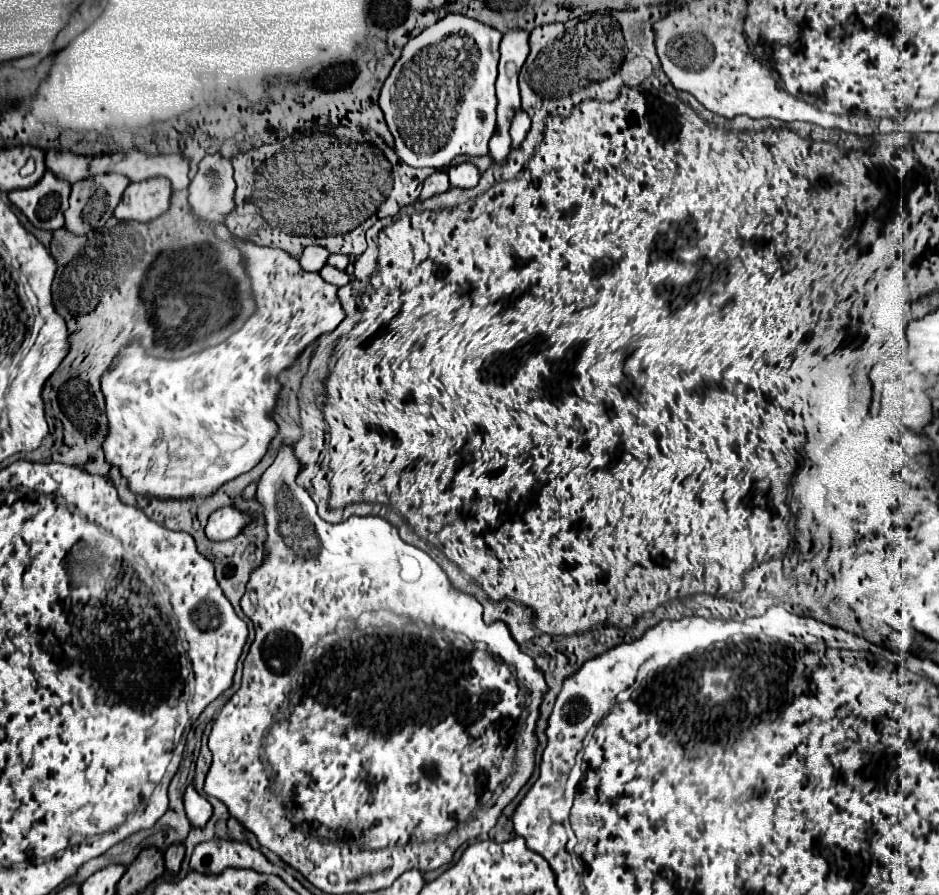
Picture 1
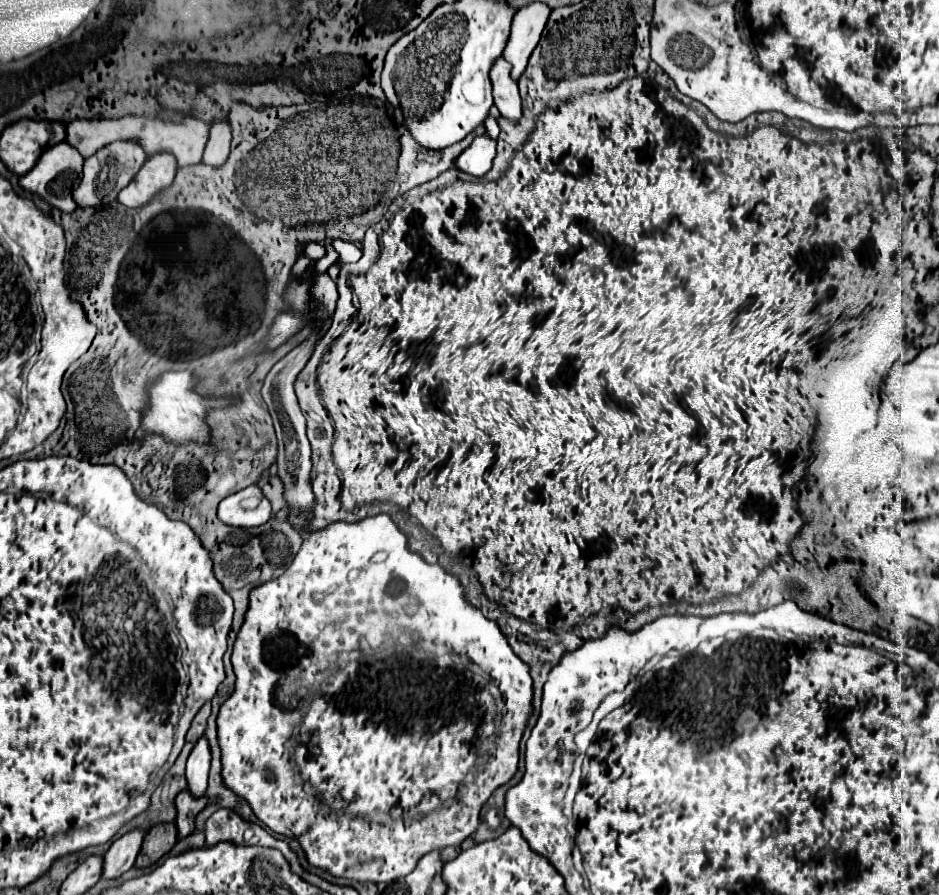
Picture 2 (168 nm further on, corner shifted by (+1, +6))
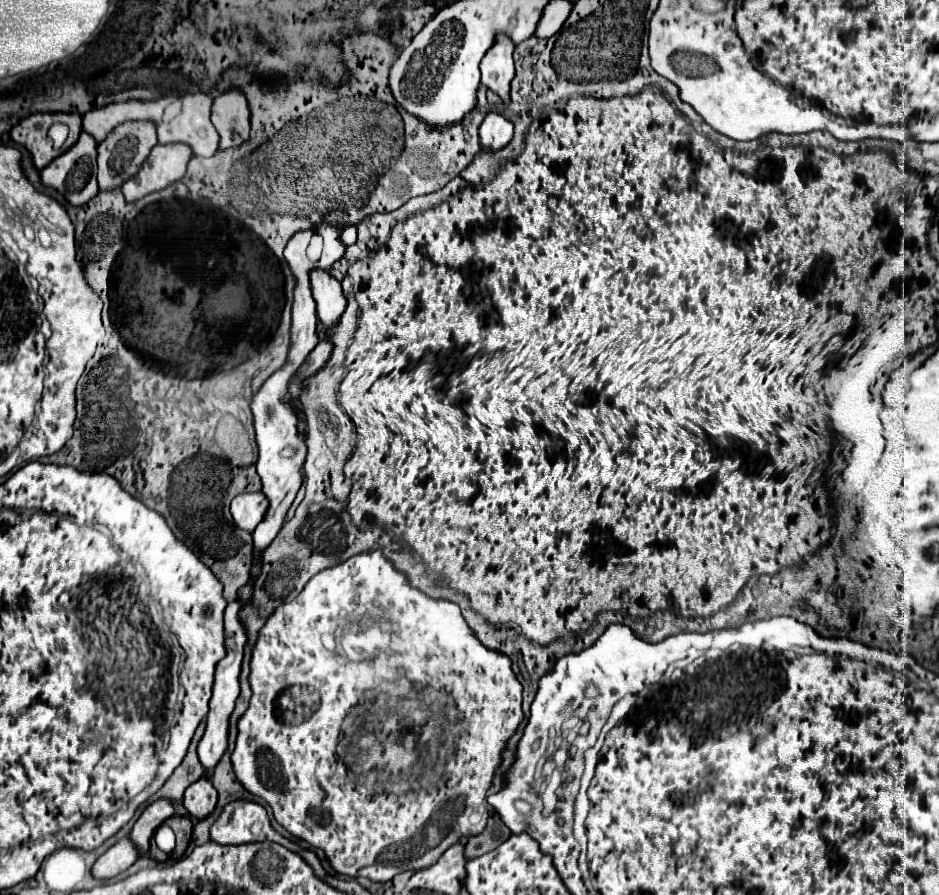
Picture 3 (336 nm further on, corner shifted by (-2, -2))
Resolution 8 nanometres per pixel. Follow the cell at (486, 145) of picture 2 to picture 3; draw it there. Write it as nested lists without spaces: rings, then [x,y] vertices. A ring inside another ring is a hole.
[[[487,114],[487,118],[479,126],[479,136],[483,152],[497,152],[511,142],[513,124],[501,114]]]

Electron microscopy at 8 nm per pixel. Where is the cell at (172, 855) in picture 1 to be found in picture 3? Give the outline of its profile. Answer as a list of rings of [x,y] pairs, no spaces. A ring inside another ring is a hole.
[[[207,778],[193,782],[185,790],[183,806],[187,808],[189,816],[197,822],[207,818],[207,814],[211,814],[215,810],[215,804],[217,804],[217,790],[213,788],[213,784]]]

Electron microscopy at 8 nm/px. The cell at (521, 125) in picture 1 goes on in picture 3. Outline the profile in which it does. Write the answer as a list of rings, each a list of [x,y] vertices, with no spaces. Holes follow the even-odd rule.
[[[499,38],[499,42],[491,46],[491,50],[485,54],[481,62],[481,84],[495,92],[503,102],[511,102],[509,90],[513,78],[513,46],[511,42],[507,42],[507,38]]]

